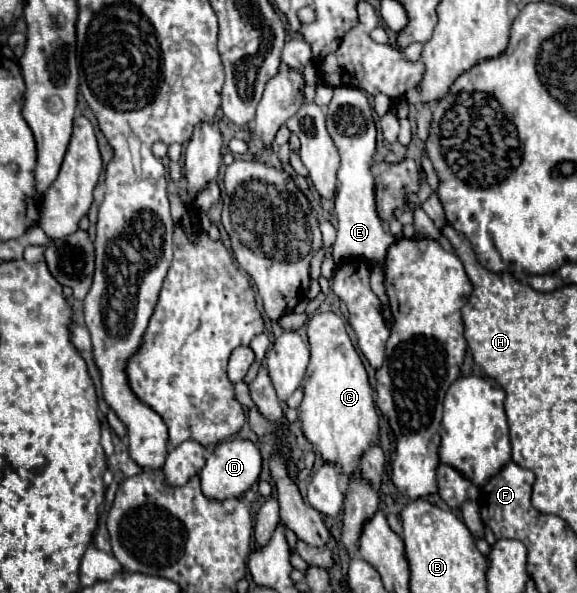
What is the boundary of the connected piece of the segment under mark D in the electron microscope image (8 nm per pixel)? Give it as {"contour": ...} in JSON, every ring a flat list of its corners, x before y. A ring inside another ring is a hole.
{"contour":[[244,439,222,441,214,447,204,469,200,471,202,493,208,499,214,499,214,501,224,501,224,499,230,499,230,497,238,499,258,481,260,469,262,469,262,457,260,457,258,447,252,441,244,441]]}

